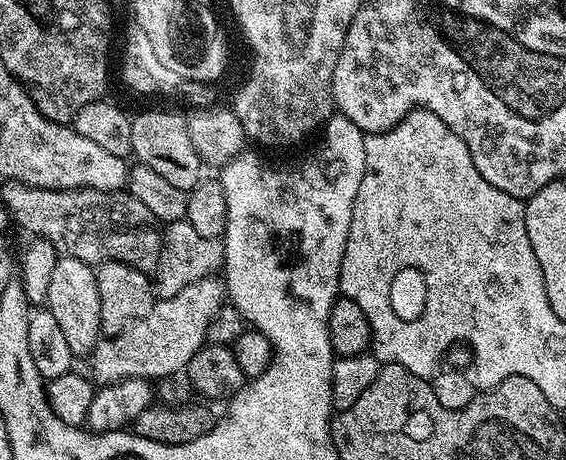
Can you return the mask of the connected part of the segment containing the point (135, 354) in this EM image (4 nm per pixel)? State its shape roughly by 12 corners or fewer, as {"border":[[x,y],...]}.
{"border":[[217,275],[99,339],[99,385],[179,375],[226,299]]}

